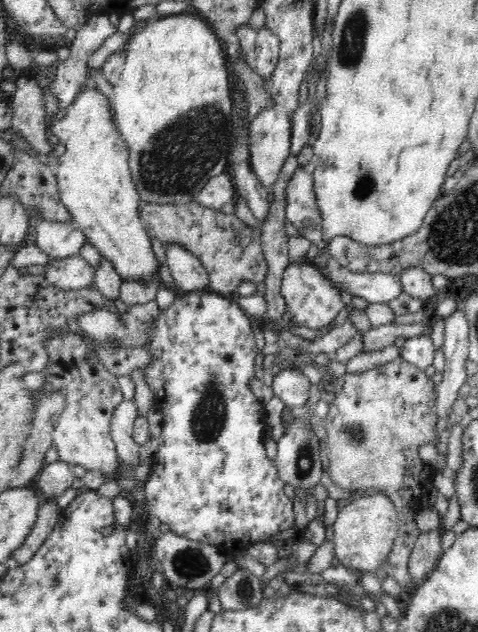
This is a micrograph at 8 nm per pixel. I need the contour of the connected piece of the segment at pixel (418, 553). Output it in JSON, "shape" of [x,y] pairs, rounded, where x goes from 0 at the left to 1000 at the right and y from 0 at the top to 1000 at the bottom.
{"shape":[[[923,837],[877,843],[868,864],[858,877],[854,903],[864,922],[885,919],[895,908],[910,902],[918,881],[927,877],[923,869]]]}

